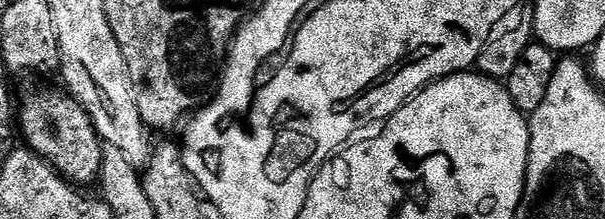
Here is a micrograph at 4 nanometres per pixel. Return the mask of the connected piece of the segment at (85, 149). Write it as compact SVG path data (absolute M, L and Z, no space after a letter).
M31 89L17 109L17 125L32 153L43 157L61 177L79 187L100 180L103 171L104 142L100 140L86 109L70 92L59 89Z

